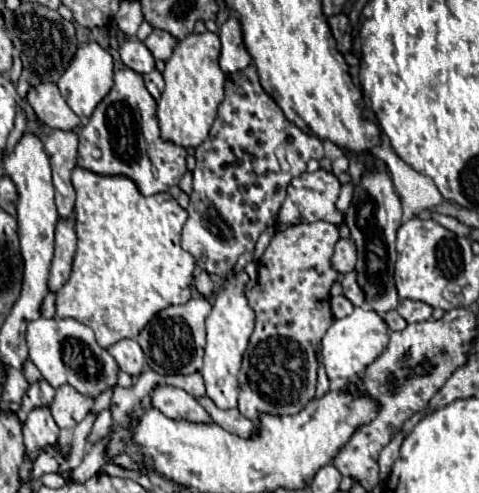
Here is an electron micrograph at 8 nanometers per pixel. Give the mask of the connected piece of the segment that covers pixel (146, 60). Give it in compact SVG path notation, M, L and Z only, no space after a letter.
M126 41L118 47L120 59L126 67L134 69L136 73L150 73L154 69L154 57L142 41Z

